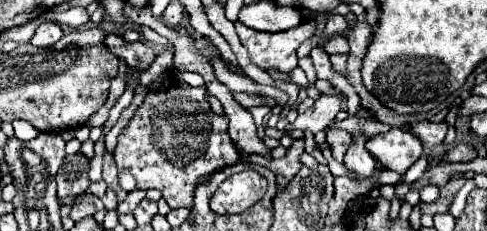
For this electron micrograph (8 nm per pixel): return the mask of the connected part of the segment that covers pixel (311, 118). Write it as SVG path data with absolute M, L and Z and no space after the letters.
M321 95L313 107L309 107L305 113L299 113L299 117L289 125L289 129L307 129L311 133L323 131L331 125L335 115L341 111L341 99L335 95Z

